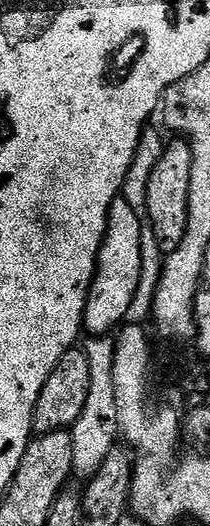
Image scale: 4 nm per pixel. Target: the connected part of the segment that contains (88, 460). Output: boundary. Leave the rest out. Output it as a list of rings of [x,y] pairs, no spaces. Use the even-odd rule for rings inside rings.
[[[110,336],[91,337],[88,342],[85,352],[89,359],[89,395],[85,398],[85,411],[81,411],[81,419],[77,419],[77,423],[69,430],[69,464],[76,474],[84,473],[84,478],[90,479],[101,463],[105,463],[105,455],[117,448],[120,435],[112,382],[114,340]]]

